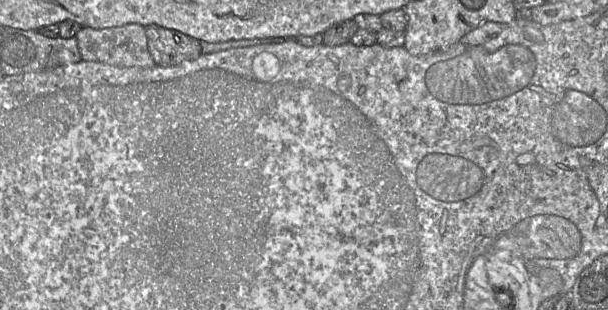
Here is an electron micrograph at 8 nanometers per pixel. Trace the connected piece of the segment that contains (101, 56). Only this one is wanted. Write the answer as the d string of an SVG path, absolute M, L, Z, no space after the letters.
M128 23L107 28L83 26L75 35L81 60L107 63L124 67L155 66L152 55L147 47L146 27L139 23Z

